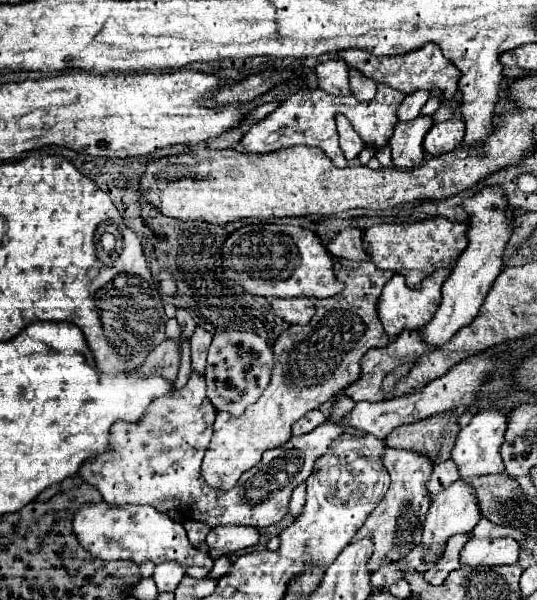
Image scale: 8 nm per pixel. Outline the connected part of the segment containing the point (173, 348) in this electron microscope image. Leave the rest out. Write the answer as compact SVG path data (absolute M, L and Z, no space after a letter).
M170 339L160 343L144 361L142 365L142 375L152 375L160 373L164 379L174 381L178 375L178 365L180 365L180 355L178 355L178 345Z

